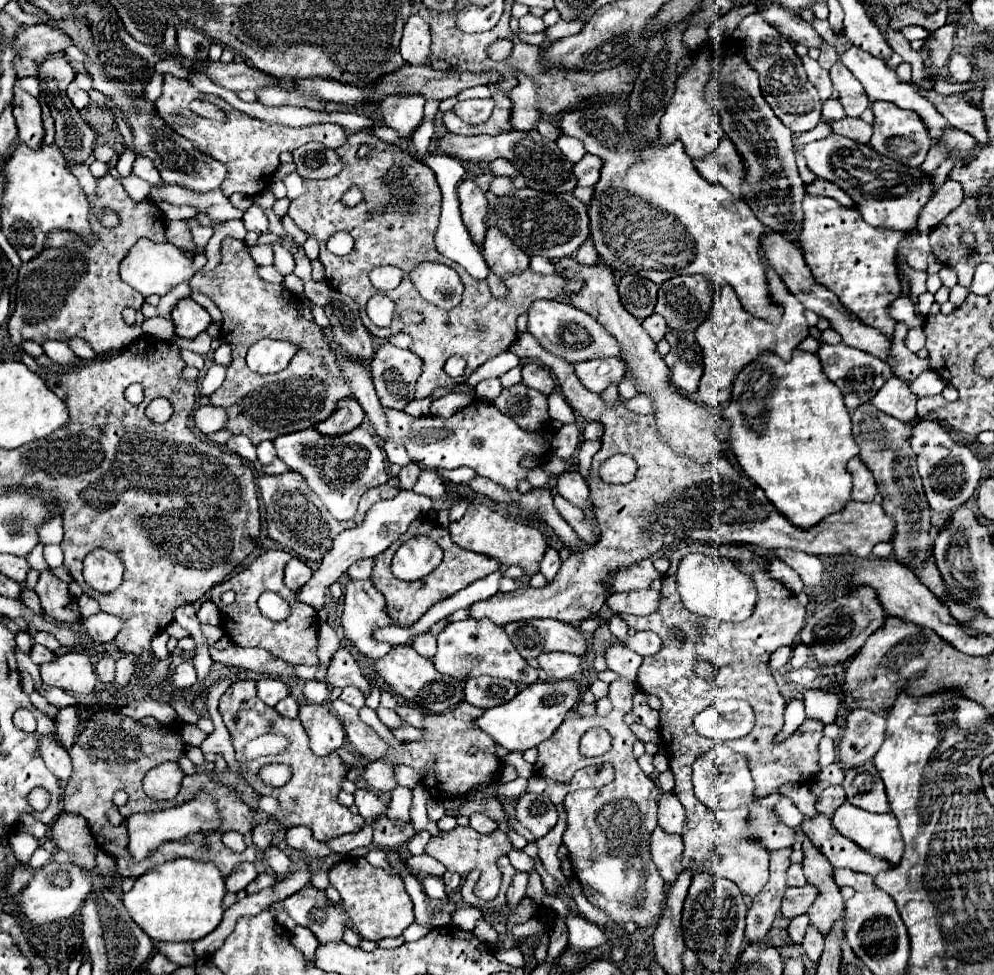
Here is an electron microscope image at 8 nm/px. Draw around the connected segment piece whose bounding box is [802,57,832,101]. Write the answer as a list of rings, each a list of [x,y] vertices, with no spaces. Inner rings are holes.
[[[802,57],[802,63],[804,63],[804,69],[808,73],[808,81],[818,89],[822,101],[828,99],[832,95],[832,81],[830,81],[830,75],[828,71],[824,71],[818,61],[812,61],[810,57]]]

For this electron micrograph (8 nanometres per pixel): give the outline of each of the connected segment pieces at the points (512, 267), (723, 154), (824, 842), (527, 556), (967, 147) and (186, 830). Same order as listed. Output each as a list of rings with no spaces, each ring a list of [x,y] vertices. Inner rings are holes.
[[[488,227],[482,255],[490,271],[500,279],[520,275],[530,265],[530,257],[496,227]]]
[[[722,137],[718,145],[718,153],[714,151],[704,159],[696,159],[694,167],[710,183],[720,183],[730,193],[740,195],[740,185],[744,179],[744,163],[730,139]]]
[[[816,813],[812,819],[802,819],[800,827],[834,867],[852,869],[872,877],[876,877],[880,871],[890,869],[886,861],[862,851],[844,835],[838,835],[838,831],[834,831],[834,827],[830,825],[830,819],[822,813]]]
[[[470,503],[464,517],[456,523],[450,523],[448,529],[450,529],[452,541],[458,547],[498,559],[502,565],[518,565],[526,571],[528,577],[538,573],[538,565],[548,547],[546,537],[534,525],[500,515],[500,511],[494,511],[488,505],[478,505],[478,503]]]
[[[948,129],[944,137],[932,145],[920,169],[934,179],[934,191],[942,187],[954,165],[958,165],[962,159],[970,159],[976,153],[976,147],[978,143],[974,141],[974,137],[958,129]]]
[[[200,791],[192,801],[180,807],[128,817],[128,835],[130,835],[128,851],[134,861],[142,861],[148,857],[148,853],[152,853],[158,845],[166,841],[178,841],[194,833],[210,833],[210,831],[216,831],[218,825],[220,825],[220,817],[218,817],[218,809],[214,807],[212,797],[206,791]]]

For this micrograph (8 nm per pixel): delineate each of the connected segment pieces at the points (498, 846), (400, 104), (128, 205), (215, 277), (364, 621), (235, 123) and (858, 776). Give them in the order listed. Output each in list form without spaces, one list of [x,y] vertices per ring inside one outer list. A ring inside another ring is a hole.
[[[456,827],[452,831],[440,831],[436,837],[432,837],[426,845],[425,853],[440,861],[443,865],[452,865],[452,871],[466,875],[472,869],[484,869],[490,863],[496,863],[500,855],[508,855],[512,849],[510,837],[504,835],[504,831],[496,829],[490,835],[482,835],[474,831],[472,827]]]
[[[392,95],[386,99],[384,123],[400,137],[410,139],[424,119],[424,103],[426,99],[422,95]]]
[[[106,173],[104,177],[98,179],[96,197],[98,199],[94,203],[90,203],[90,225],[94,229],[94,235],[98,237],[98,243],[88,245],[80,235],[74,235],[72,231],[50,231],[50,235],[46,237],[46,251],[42,251],[42,255],[38,255],[34,261],[22,263],[20,273],[18,273],[16,307],[14,307],[14,313],[8,321],[8,333],[10,333],[10,339],[14,345],[20,345],[20,341],[24,341],[24,339],[44,343],[48,339],[68,341],[72,337],[82,337],[100,355],[104,351],[130,345],[134,339],[138,339],[142,335],[140,327],[130,327],[124,323],[122,311],[126,307],[142,307],[144,297],[120,279],[118,265],[138,239],[148,237],[152,241],[166,241],[166,237],[164,237],[166,219],[156,203],[152,203],[148,199],[140,201],[140,203],[132,201],[128,197],[128,193],[124,191],[124,187],[120,185],[120,181],[114,179],[110,173]],[[102,207],[112,207],[116,213],[120,213],[118,227],[106,229],[98,223],[98,213],[102,211]]]
[[[224,237],[220,265],[212,273],[196,273],[194,279],[190,281],[190,285],[192,285],[192,289],[206,293],[218,305],[218,309],[224,315],[220,337],[232,347],[232,365],[226,371],[226,381],[210,395],[210,405],[226,409],[226,415],[228,415],[228,421],[224,427],[226,431],[242,433],[242,435],[250,437],[250,441],[254,445],[258,445],[264,439],[272,441],[280,435],[318,425],[320,421],[324,421],[326,417],[332,415],[332,411],[336,409],[336,401],[342,397],[350,397],[352,391],[350,391],[350,385],[342,377],[342,371],[334,357],[334,349],[326,343],[322,327],[318,327],[314,321],[304,319],[300,315],[300,311],[296,309],[300,297],[290,293],[284,285],[274,285],[274,283],[262,281],[262,277],[256,271],[256,263],[246,249],[248,249],[248,245],[244,241],[238,241],[234,237]],[[266,337],[268,339],[284,339],[284,341],[300,345],[300,353],[296,353],[292,363],[276,375],[260,375],[246,367],[248,349],[258,339],[266,339]]]
[[[346,579],[344,583],[346,587],[346,601],[344,601],[344,611],[342,611],[342,627],[344,627],[344,633],[346,637],[358,647],[360,653],[364,653],[366,657],[370,659],[382,659],[390,649],[392,645],[388,643],[378,643],[372,639],[372,631],[374,627],[386,627],[386,625],[392,625],[388,615],[386,615],[386,603],[384,603],[384,595],[380,591],[376,591],[376,587],[372,585],[372,581],[354,581],[354,579]]]
[[[174,75],[164,77],[164,91],[162,91],[162,97],[156,101],[156,111],[174,131],[178,131],[178,135],[186,137],[202,153],[206,153],[226,165],[228,177],[224,179],[224,183],[220,187],[226,197],[230,197],[232,193],[242,193],[246,197],[254,197],[254,195],[262,193],[268,185],[268,175],[272,181],[272,175],[280,165],[278,155],[282,151],[294,151],[300,145],[310,143],[310,141],[320,141],[330,149],[338,149],[346,141],[346,133],[340,125],[326,123],[326,125],[310,125],[310,127],[302,127],[302,129],[292,129],[292,127],[284,127],[284,125],[266,125],[258,119],[248,117],[246,113],[236,111],[232,105],[228,105],[224,99],[220,99],[216,95],[204,95],[204,93],[196,91],[188,79],[178,79]],[[194,99],[206,99],[206,101],[216,103],[226,113],[228,121],[218,123],[212,119],[198,117],[188,107],[190,101],[194,101]]]
[[[866,763],[856,769],[848,769],[842,787],[846,791],[846,799],[852,805],[866,809],[870,813],[888,813],[890,811],[882,777],[878,775],[878,771],[872,763]]]

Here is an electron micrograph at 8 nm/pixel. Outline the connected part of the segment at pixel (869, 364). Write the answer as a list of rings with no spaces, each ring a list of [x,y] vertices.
[[[822,343],[816,355],[818,355],[820,363],[822,363],[822,371],[826,373],[826,377],[840,387],[848,411],[854,411],[862,403],[872,401],[872,397],[880,391],[880,387],[892,377],[892,369],[882,359],[878,359],[878,357],[870,355],[870,353],[864,353],[860,349],[848,347],[844,343],[838,343],[838,345]]]

